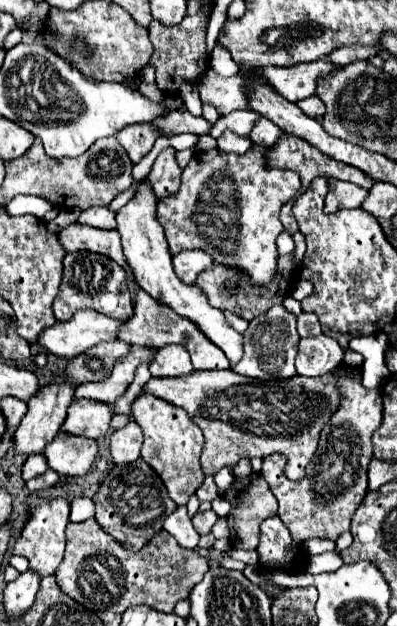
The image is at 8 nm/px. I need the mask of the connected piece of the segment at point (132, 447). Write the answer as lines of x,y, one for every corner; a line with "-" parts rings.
130,422
122,430
116,430
110,438
110,450
114,464
130,464
140,458
142,448
142,430
136,422

